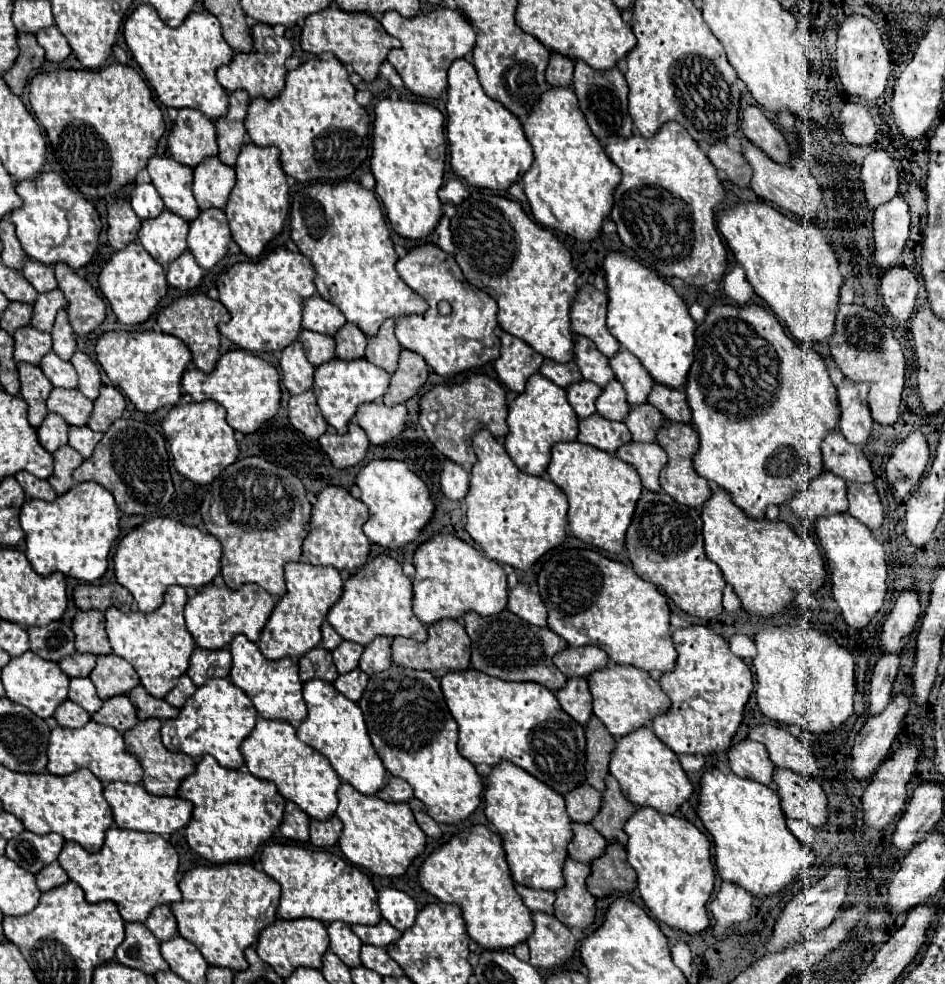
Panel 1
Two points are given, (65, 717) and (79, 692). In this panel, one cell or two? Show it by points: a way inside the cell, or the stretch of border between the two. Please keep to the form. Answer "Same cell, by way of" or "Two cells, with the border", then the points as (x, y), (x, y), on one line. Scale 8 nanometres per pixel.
Two cells, with the border (69, 700), (76, 703), (76, 705), (79, 705), (82, 709), (84, 709), (85, 712), (88, 712), (88, 715), (91, 716)

